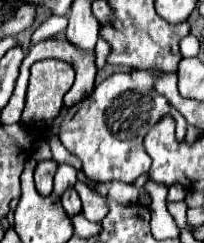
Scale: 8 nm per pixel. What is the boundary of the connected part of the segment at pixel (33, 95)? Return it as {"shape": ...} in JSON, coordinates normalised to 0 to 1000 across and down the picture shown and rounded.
{"shape":[[[284,243],[176,251],[147,284],[147,366],[108,506],[157,531],[206,531],[304,449],[304,399],[363,342],[363,284]]]}

